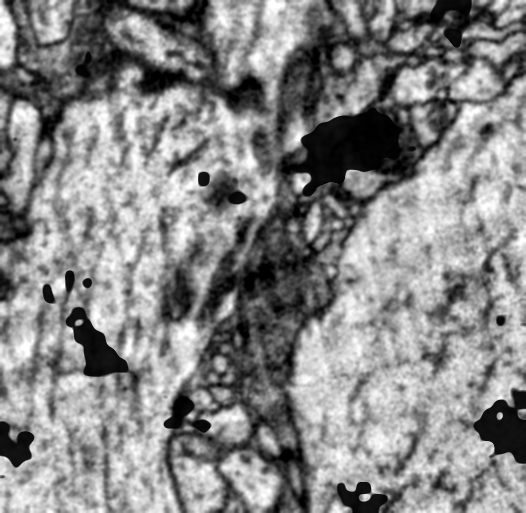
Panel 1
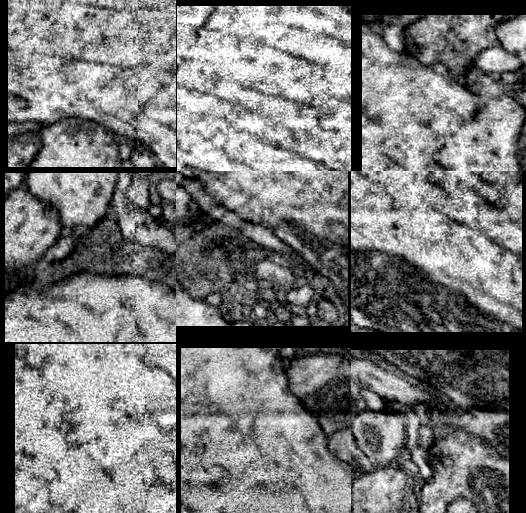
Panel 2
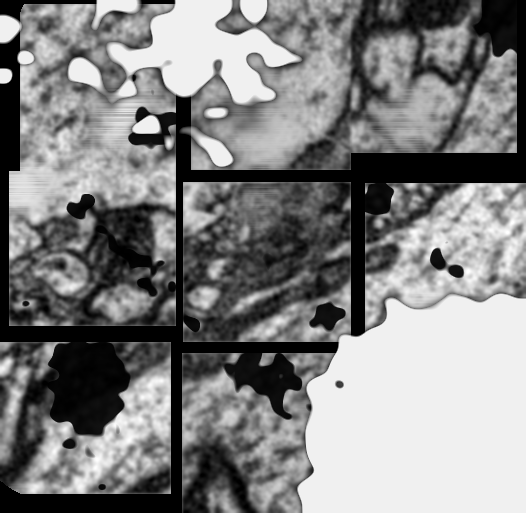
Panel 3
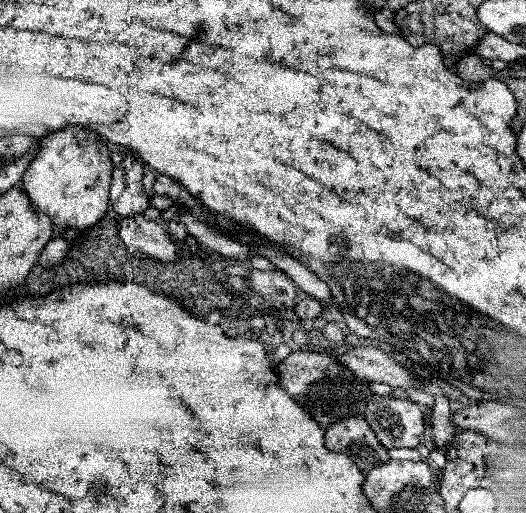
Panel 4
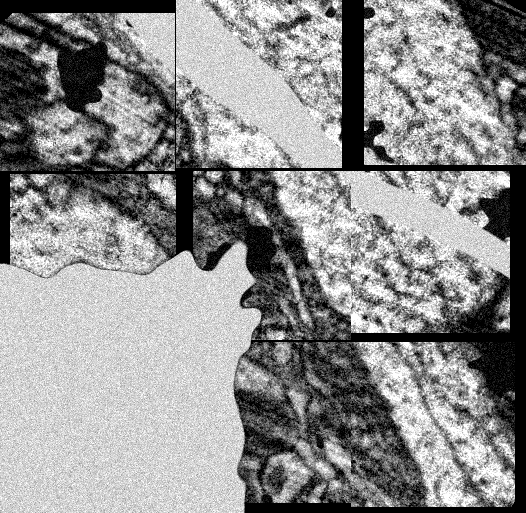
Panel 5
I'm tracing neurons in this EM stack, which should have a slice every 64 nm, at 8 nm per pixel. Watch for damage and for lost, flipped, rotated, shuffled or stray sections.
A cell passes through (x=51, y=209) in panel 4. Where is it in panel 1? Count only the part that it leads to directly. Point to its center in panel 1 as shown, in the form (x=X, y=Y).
(x=192, y=459)

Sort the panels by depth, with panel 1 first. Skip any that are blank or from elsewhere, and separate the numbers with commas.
1, 3, 5, 2, 4

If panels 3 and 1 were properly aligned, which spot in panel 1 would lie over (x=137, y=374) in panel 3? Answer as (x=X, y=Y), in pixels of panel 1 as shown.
(x=277, y=63)

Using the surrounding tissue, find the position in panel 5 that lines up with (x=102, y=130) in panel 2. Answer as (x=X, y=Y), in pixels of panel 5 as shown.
(x=161, y=104)

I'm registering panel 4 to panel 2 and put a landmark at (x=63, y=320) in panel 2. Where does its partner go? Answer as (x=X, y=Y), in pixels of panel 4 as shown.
(x=58, y=319)

